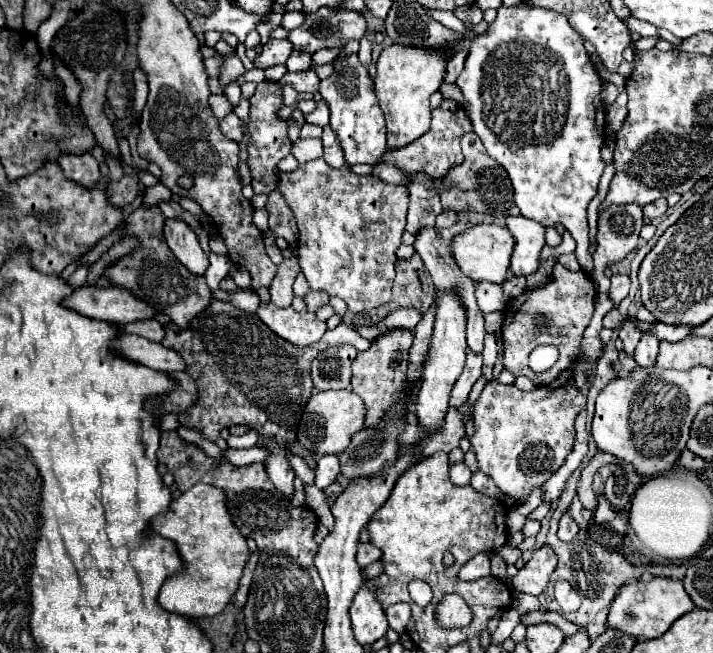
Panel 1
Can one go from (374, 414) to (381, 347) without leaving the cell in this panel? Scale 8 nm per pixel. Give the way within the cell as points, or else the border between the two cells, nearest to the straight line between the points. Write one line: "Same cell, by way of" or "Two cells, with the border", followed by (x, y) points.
Same cell, by way of (379, 380)

